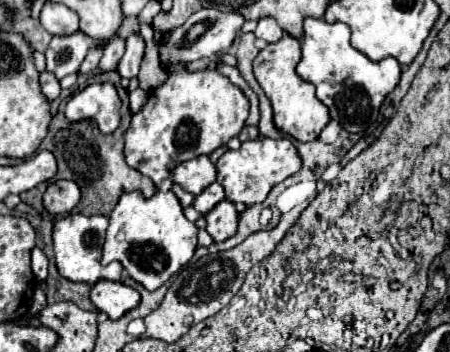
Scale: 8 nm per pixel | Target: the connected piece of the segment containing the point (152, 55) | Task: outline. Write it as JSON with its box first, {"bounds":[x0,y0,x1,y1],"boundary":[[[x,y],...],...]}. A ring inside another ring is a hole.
{"bounds":[139,23,171,92],"boundary":[[[145,23],[140,24],[140,34],[145,41],[146,48],[141,72],[139,72],[139,86],[151,92],[153,88],[161,86],[171,72],[159,64],[158,42],[154,40],[153,28]]]}

